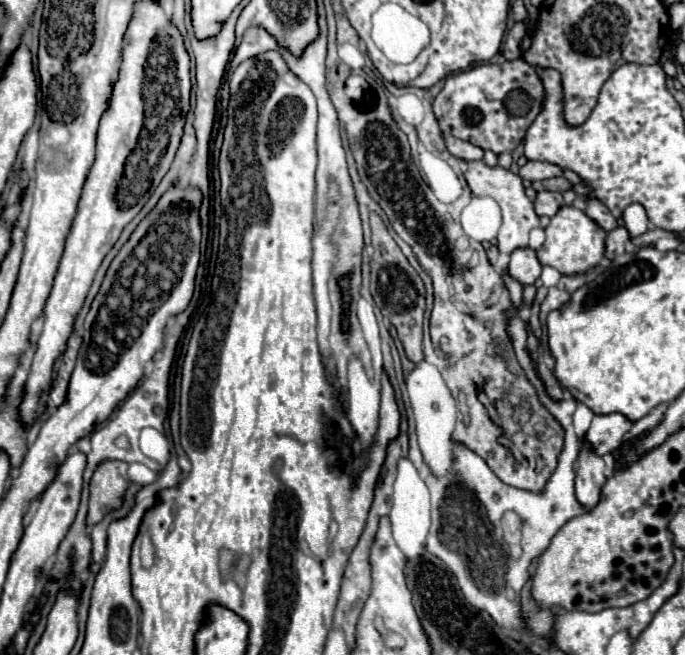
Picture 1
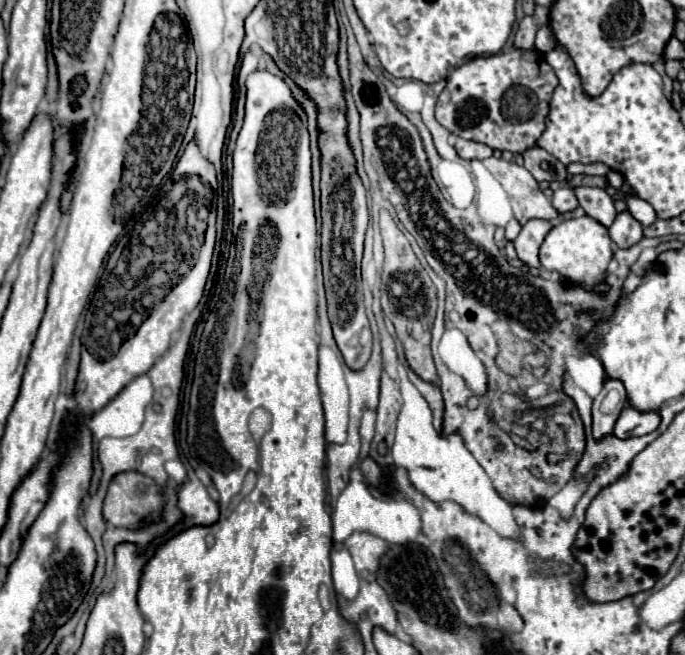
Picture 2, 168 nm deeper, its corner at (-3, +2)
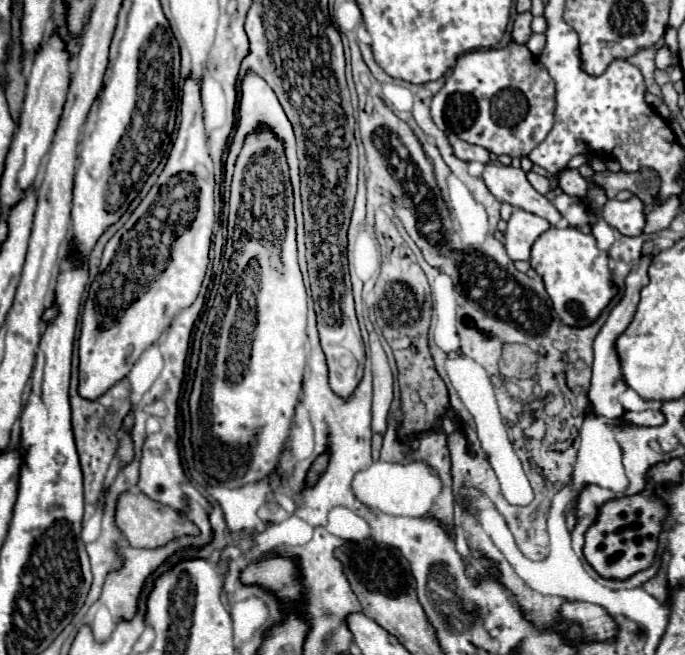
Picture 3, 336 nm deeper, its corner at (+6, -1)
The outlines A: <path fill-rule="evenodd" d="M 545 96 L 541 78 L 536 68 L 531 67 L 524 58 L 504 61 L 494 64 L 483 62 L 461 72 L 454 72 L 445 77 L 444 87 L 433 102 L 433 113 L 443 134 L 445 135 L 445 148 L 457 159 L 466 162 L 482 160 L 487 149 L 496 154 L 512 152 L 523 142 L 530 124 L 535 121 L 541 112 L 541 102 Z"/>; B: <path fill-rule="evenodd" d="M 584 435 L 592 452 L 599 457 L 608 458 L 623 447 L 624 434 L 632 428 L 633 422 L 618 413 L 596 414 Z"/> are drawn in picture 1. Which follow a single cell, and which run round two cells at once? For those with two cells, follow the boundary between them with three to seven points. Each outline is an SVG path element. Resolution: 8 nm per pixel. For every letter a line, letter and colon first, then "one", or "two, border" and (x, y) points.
A: two, border (445, 135), (448, 134), (462, 138), (480, 146), (484, 150)
B: one

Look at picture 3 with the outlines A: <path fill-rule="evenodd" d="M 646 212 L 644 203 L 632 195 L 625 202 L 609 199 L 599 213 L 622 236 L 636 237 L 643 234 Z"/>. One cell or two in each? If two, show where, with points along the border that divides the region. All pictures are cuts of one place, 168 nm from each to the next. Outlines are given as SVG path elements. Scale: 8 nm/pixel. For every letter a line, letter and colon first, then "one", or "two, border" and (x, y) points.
A: one

